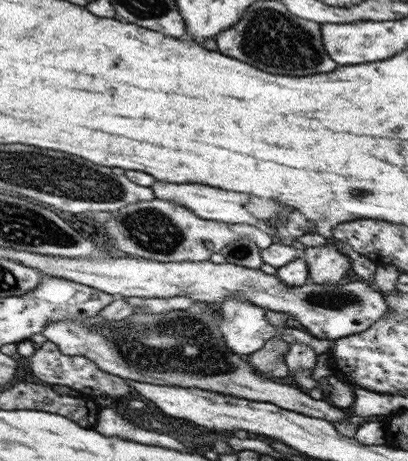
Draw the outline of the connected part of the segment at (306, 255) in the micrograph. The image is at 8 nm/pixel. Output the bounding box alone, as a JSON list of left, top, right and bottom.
[301,242,350,286]

